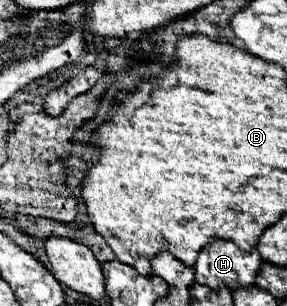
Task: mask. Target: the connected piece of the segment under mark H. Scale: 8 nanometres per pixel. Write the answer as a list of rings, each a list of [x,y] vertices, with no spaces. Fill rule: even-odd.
[[[213,238],[195,262],[195,280],[211,288],[251,286],[259,270],[261,256],[255,248],[241,250],[233,240]]]

